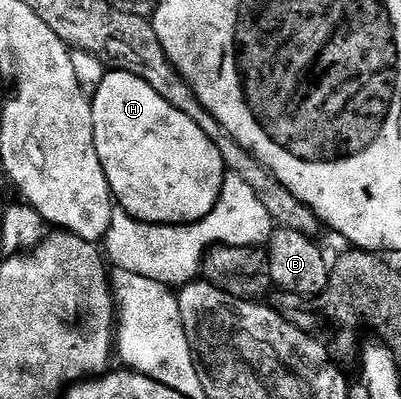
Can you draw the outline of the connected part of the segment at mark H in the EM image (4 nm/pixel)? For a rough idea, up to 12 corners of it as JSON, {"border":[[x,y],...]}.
{"border":[[107,70],[93,140],[118,209],[190,226],[221,152],[145,80]]}

